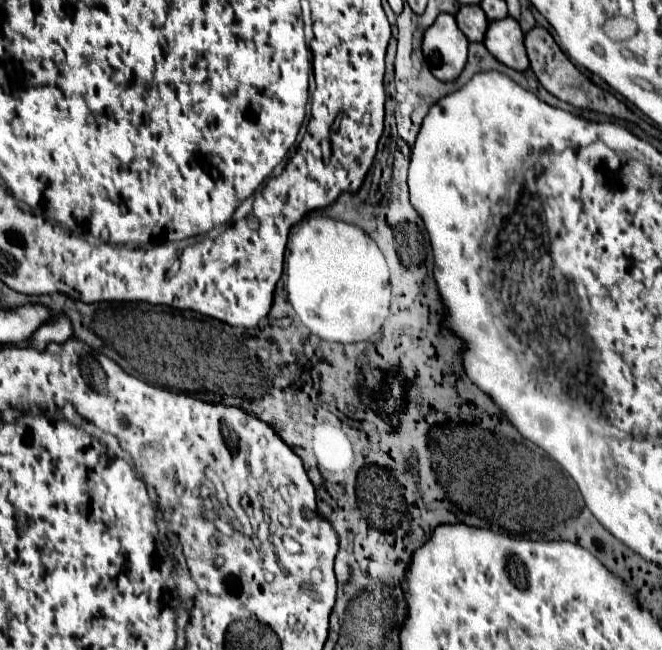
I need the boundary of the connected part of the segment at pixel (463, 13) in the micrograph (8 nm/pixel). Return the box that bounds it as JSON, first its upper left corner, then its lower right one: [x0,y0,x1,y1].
[455,4,489,42]

